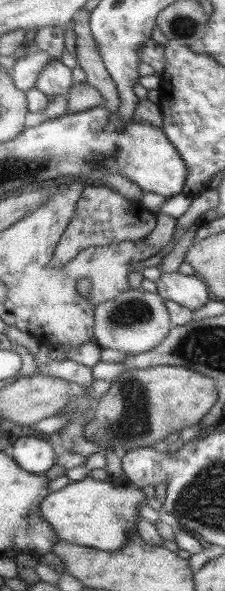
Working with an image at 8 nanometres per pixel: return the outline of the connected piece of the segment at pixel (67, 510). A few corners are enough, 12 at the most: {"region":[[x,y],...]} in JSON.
{"region":[[87,476],[49,492],[39,512],[57,539],[117,551],[145,494]]}

